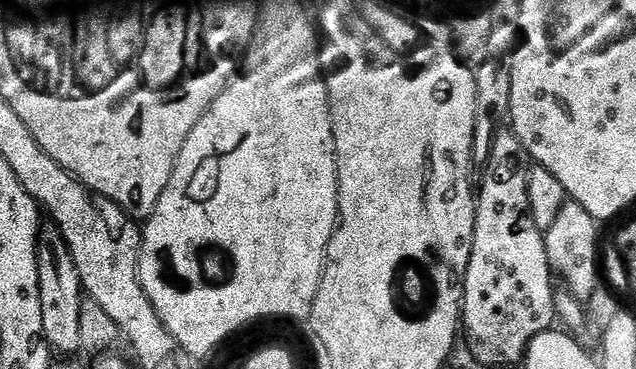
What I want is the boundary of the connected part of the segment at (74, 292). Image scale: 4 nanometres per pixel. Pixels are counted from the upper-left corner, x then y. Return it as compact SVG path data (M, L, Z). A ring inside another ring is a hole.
M46 222L38 229L38 277L40 278L40 315L44 317L44 338L55 353L78 352L80 340L80 310L84 299L82 279L76 270L76 262L66 245L64 234L57 224Z

